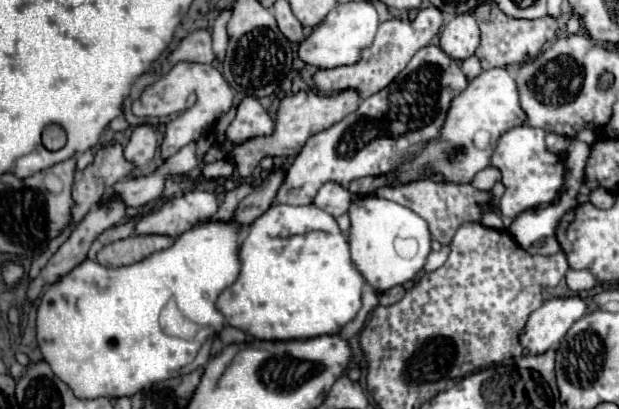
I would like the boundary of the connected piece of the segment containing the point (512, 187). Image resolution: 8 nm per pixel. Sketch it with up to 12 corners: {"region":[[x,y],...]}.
{"region":[[522,124],[498,140],[492,166],[506,192],[500,212],[554,202],[564,164],[542,128]]}

